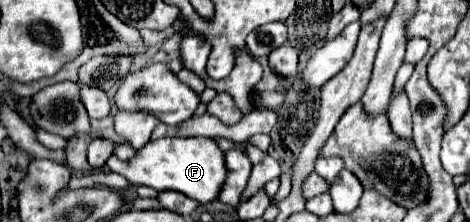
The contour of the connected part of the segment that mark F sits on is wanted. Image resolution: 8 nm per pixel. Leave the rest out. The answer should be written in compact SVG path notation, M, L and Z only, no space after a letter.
M159 138L147 142L129 162L121 162L117 156L107 160L111 172L125 176L135 186L151 186L159 192L175 190L201 204L217 198L225 180L223 152L211 138Z

